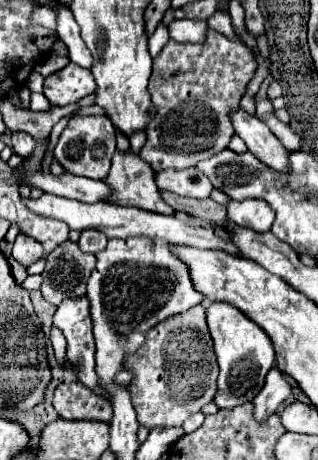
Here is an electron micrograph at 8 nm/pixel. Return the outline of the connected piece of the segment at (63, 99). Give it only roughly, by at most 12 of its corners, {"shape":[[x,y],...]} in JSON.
{"shape":[[69,62],[47,76],[43,94],[53,106],[95,90],[91,70]]}

